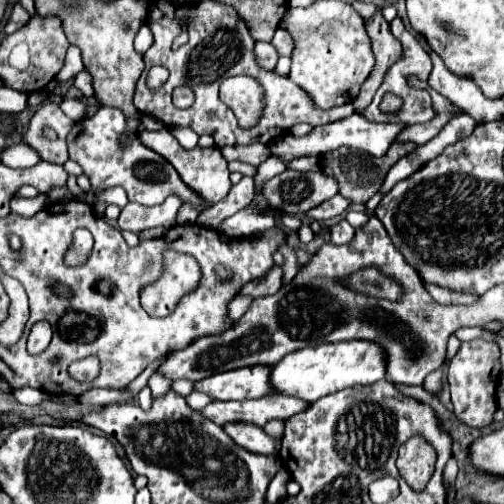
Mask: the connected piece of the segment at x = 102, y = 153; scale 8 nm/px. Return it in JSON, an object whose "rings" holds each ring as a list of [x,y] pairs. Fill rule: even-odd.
{"rings":[[[101,107],[93,117],[81,119],[73,125],[73,129],[67,135],[67,147],[69,147],[69,159],[79,163],[83,173],[91,181],[91,191],[77,197],[83,203],[95,205],[95,193],[105,191],[109,187],[123,187],[127,191],[129,201],[135,201],[145,207],[161,205],[163,199],[167,199],[169,193],[177,193],[183,201],[189,201],[193,205],[199,205],[197,197],[181,185],[181,177],[177,177],[177,171],[169,161],[165,161],[159,153],[145,147],[137,135],[131,135],[125,145],[119,147],[119,129],[127,129],[125,115],[121,109],[115,107]]]}

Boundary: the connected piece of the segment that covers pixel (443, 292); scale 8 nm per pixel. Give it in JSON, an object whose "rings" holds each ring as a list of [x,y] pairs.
{"rings":[[[423,283],[423,287],[429,291],[429,295],[441,303],[441,305],[449,305],[449,303],[459,303],[463,301],[463,297],[469,297],[469,295],[461,295],[461,293],[455,293],[455,291],[449,291],[449,289],[443,289],[439,285],[429,285],[429,283]]]}

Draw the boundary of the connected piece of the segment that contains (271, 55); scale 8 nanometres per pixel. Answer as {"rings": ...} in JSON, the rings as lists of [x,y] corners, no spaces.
{"rings":[[[257,41],[255,55],[257,55],[257,61],[261,61],[261,65],[265,65],[265,69],[273,69],[279,59],[279,53],[275,51],[275,47],[271,43],[263,43],[263,41]]]}

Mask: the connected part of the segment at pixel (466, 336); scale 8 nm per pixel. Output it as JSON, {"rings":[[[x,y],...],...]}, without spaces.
{"rings":[[[463,327],[463,329],[455,331],[453,335],[455,335],[461,343],[463,343],[463,341],[469,341],[469,339],[475,339],[475,337],[483,337],[483,339],[487,339],[487,341],[493,339],[493,331],[485,331],[485,329],[481,329],[481,327]]]}

